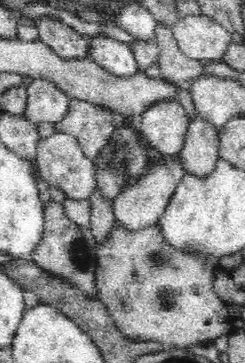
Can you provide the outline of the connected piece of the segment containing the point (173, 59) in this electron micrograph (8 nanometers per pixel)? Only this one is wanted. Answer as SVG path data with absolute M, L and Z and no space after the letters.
M157 23L155 35L152 38L160 49L160 64L162 80L178 87L187 86L203 74L205 62L185 56L179 50L171 26Z

